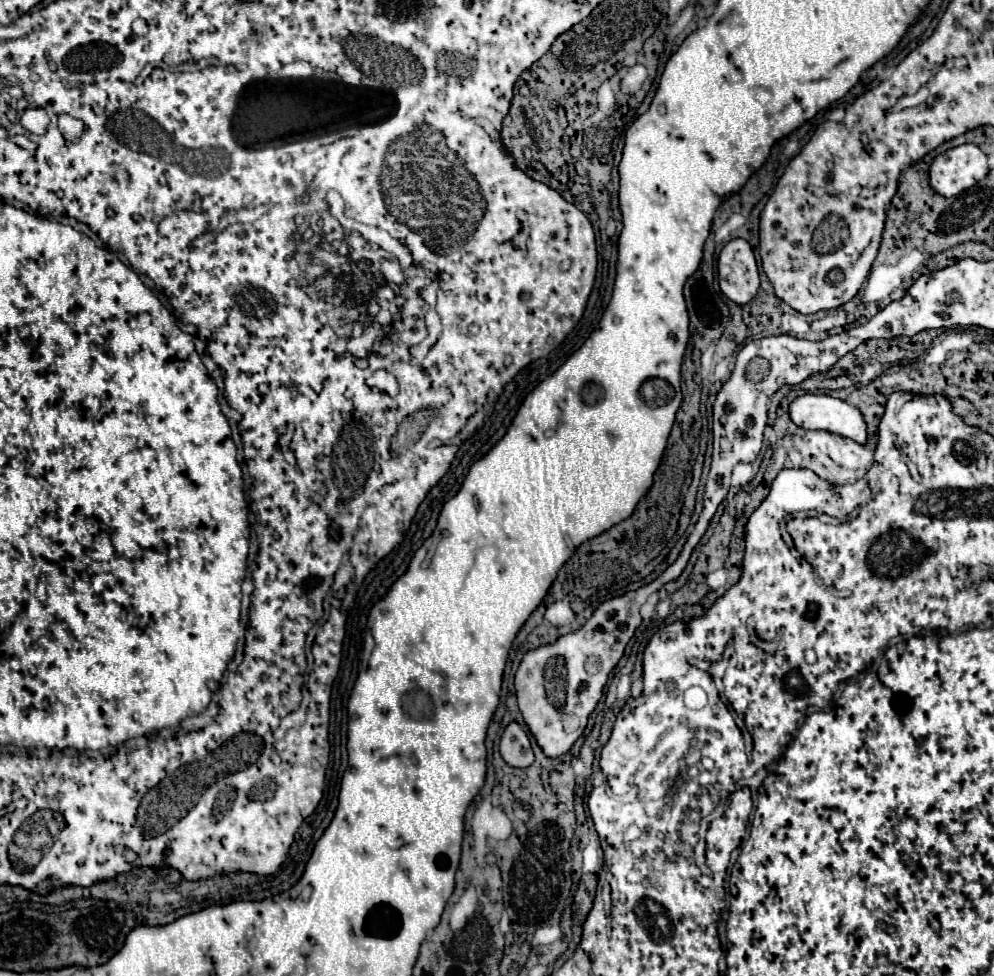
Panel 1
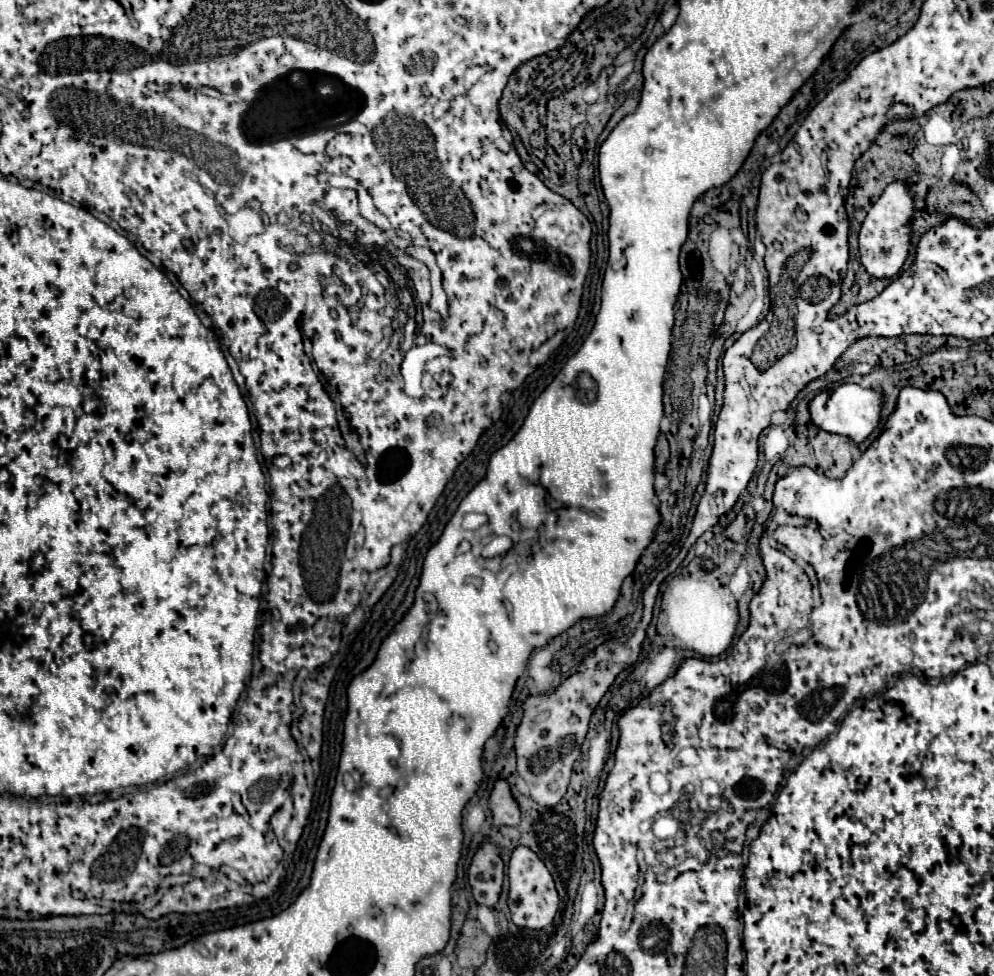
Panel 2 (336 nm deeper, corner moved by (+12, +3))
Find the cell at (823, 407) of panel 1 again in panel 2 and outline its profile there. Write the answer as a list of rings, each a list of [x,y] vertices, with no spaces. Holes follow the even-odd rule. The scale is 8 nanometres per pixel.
[[[854,383],[838,385],[830,393],[822,391],[808,403],[810,421],[816,427],[820,427],[822,431],[828,431],[828,433],[844,435],[844,437],[852,439],[854,443],[862,443],[876,429],[876,425],[880,421],[880,407],[882,407],[880,393],[860,387],[860,385],[854,385]]]

